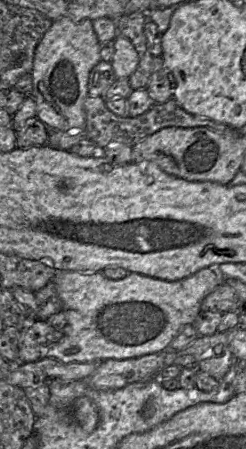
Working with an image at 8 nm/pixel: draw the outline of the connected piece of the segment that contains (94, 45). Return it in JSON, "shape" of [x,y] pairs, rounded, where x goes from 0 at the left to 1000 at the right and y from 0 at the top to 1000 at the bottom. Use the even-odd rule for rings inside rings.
{"shape":[[[244,38],[215,47],[146,105],[126,158],[134,174],[126,214],[146,234],[146,261],[203,290],[256,290],[260,294],[350,290],[341,225],[358,214],[362,165],[407,136],[407,94],[382,69],[374,45],[297,47],[276,38]]]}

